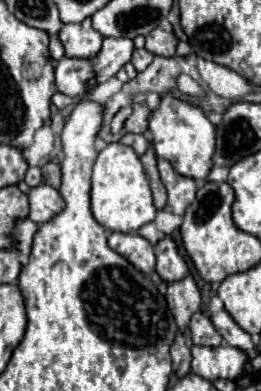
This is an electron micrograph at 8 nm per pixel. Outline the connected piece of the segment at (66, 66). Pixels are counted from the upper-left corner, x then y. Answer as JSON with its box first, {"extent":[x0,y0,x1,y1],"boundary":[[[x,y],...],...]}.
{"extent":[56,39,132,97],"boundary":[[[104,39],[94,59],[62,57],[56,67],[56,89],[68,97],[82,97],[88,91],[88,81],[98,85],[114,77],[130,61],[132,51],[130,39]]]}

